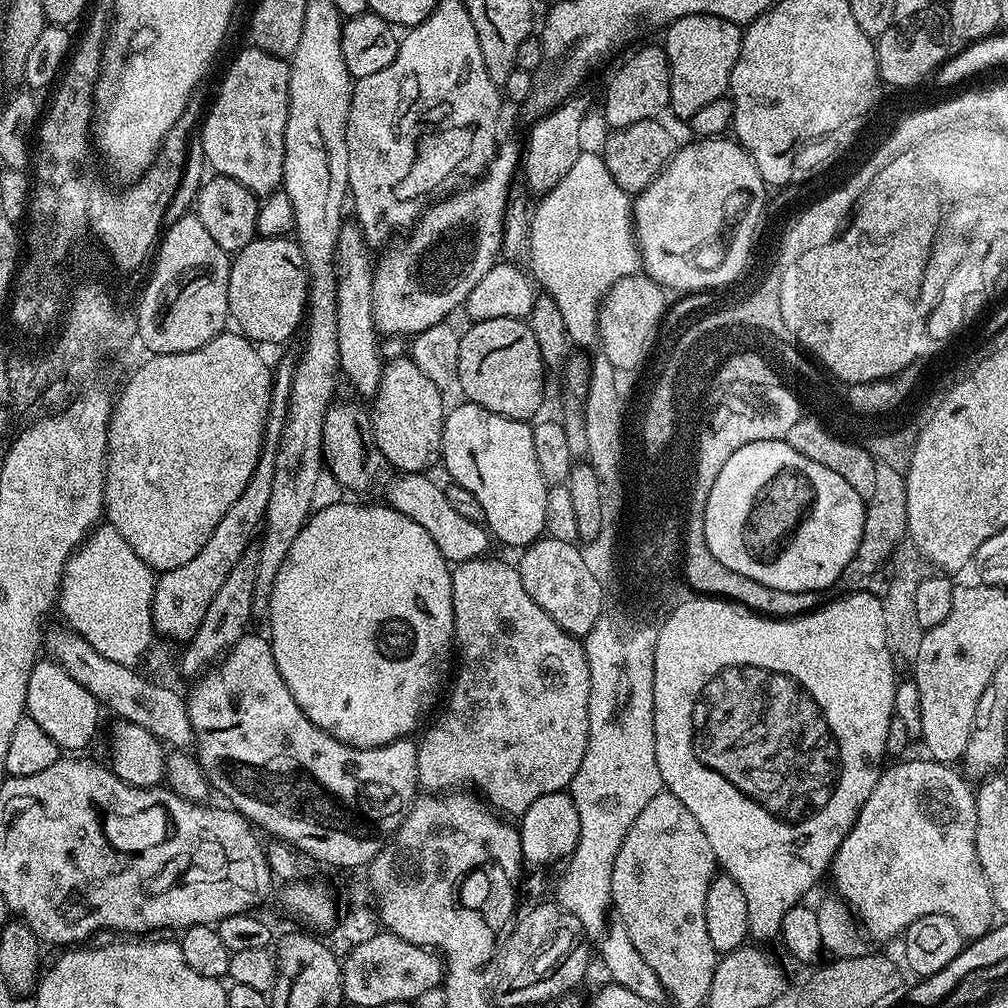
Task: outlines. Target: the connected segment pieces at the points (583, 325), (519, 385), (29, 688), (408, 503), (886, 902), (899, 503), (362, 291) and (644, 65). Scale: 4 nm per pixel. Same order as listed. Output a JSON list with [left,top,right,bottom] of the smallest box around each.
[[506,150,640,348],[458,318,546,421],[24,658,102,754],[387,472,490,565],[830,758,994,941],[838,463,907,590],[336,223,386,397],[604,46,670,130]]

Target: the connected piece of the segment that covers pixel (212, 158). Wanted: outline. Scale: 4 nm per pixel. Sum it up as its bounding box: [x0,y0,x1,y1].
[200,46,290,198]

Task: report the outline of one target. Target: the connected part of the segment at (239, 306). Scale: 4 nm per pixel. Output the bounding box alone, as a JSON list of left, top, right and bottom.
[228,235,308,345]

